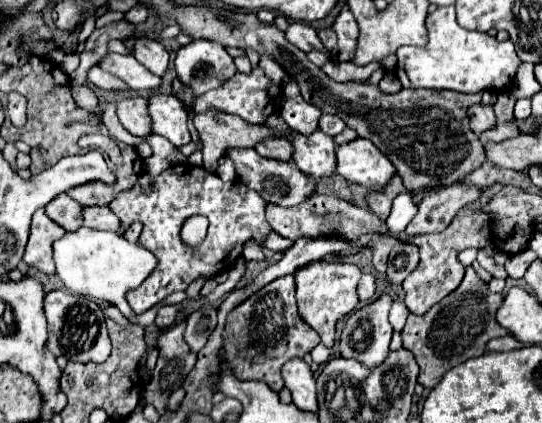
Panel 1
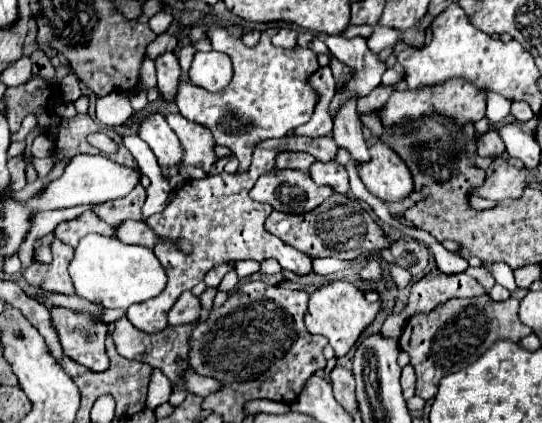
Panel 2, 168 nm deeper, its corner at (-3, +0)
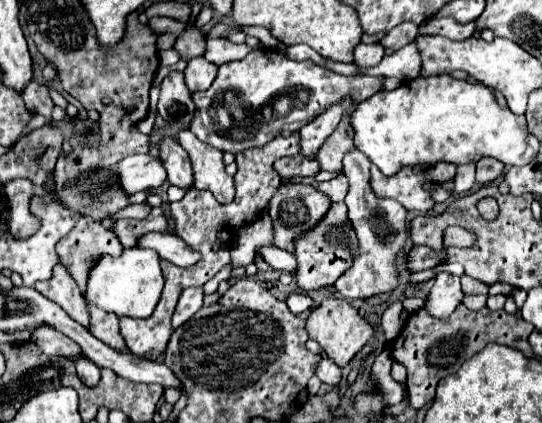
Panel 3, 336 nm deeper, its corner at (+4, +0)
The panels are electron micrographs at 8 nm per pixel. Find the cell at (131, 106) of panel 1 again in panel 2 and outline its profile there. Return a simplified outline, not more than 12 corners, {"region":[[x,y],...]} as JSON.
{"region":[[162,114],[146,116],[138,136],[160,166],[180,166],[184,148]]}

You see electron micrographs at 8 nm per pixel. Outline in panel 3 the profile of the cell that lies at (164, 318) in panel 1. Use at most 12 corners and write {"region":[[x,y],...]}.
{"region":[[187,288],[177,302],[173,328],[185,324],[201,306],[203,290]]}

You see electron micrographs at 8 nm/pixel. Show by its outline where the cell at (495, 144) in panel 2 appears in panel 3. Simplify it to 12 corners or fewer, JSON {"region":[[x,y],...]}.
{"region":[[489,156],[477,162],[477,184],[487,184],[505,172]]}

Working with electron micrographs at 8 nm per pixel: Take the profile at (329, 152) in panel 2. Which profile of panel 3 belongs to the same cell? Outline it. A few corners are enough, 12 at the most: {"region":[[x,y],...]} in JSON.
{"region":[[351,114],[313,156],[323,170],[341,172],[343,154],[353,148],[347,134]]}

